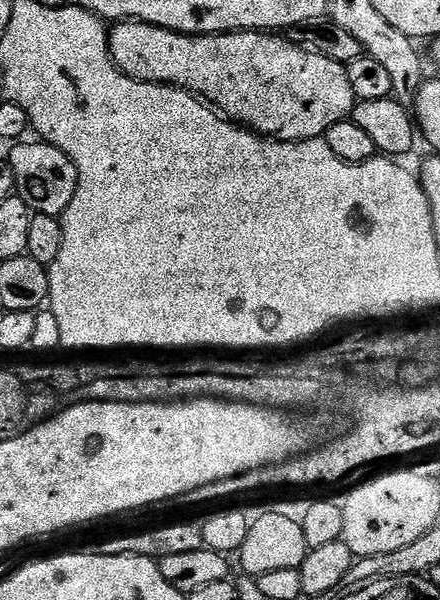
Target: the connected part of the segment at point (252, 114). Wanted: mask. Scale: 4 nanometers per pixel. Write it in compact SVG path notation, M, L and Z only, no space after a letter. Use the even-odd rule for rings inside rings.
M117 22L112 25L109 32L109 57L113 64L123 74L127 74L132 80L142 80L148 84L170 84L172 88L182 88L193 96L199 96L206 104L217 109L222 116L233 121L234 124L241 125L251 132L256 132L258 136L267 136L274 140L316 140L324 137L335 122L343 122L353 115L353 106L358 98L351 90L351 78L347 78L346 65L335 62L331 58L323 58L323 54L318 52L308 52L306 48L300 48L297 44L292 44L288 38L281 34L274 34L272 31L264 32L222 32L215 36L188 36L182 32L172 32L166 28L156 28L153 24L143 24L140 22Z

